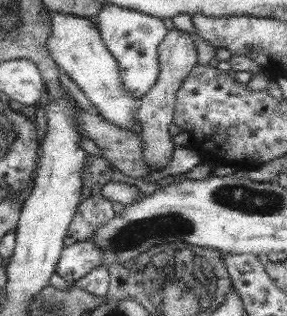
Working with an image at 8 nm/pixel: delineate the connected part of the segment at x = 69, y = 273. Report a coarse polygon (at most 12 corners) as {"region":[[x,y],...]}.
{"region":[[86,240],[65,246],[57,273],[72,283],[102,265]]}

